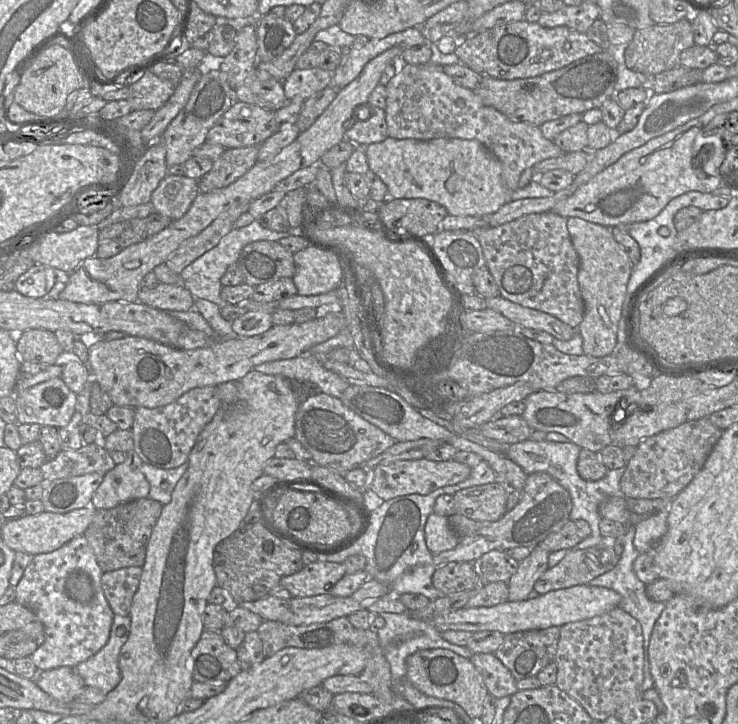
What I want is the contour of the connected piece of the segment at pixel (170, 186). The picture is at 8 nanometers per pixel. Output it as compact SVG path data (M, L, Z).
M167 174L152 192L150 203L154 212L174 221L184 216L199 193L197 179Z

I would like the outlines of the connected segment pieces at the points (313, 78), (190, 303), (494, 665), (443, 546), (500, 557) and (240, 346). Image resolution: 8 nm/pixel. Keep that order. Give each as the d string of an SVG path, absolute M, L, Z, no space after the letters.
M319 67L311 69L294 69L283 80L283 87L287 101L293 99L306 100L324 90L332 81L332 72Z
M158 283L154 287L142 287L138 301L164 311L188 311L194 308L194 297L183 285Z
M494 653L473 654L469 660L481 674L488 693L494 698L511 697L518 691L516 687L517 681L512 676L509 669L501 663Z
M432 513L425 525L425 541L428 550L436 555L455 548L460 537L451 528L448 517Z
M492 550L472 562L481 583L507 582L517 571L519 563L505 551Z
M341 307L332 308L323 317L304 323L273 325L266 332L239 339L213 339L207 346L191 350L177 349L147 338L125 335L119 339L100 340L88 348L91 379L106 391L113 405L130 408L166 406L194 388L219 386L239 381L255 366L265 362L290 359L309 353L310 349L336 336L346 328Z

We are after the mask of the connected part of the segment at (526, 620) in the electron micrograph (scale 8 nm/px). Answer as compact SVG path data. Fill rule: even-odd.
M584 584L550 591L533 599L506 601L492 607L460 608L437 616L430 623L440 633L447 630L471 633L496 631L506 635L520 631L542 630L552 626L562 627L568 623L591 619L618 607L620 601L621 596L611 589Z

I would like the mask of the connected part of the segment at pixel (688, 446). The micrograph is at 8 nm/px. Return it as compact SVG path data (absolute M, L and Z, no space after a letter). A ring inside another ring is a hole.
M703 417L642 440L621 477L621 494L626 499L674 499L702 469L721 435L722 430Z

